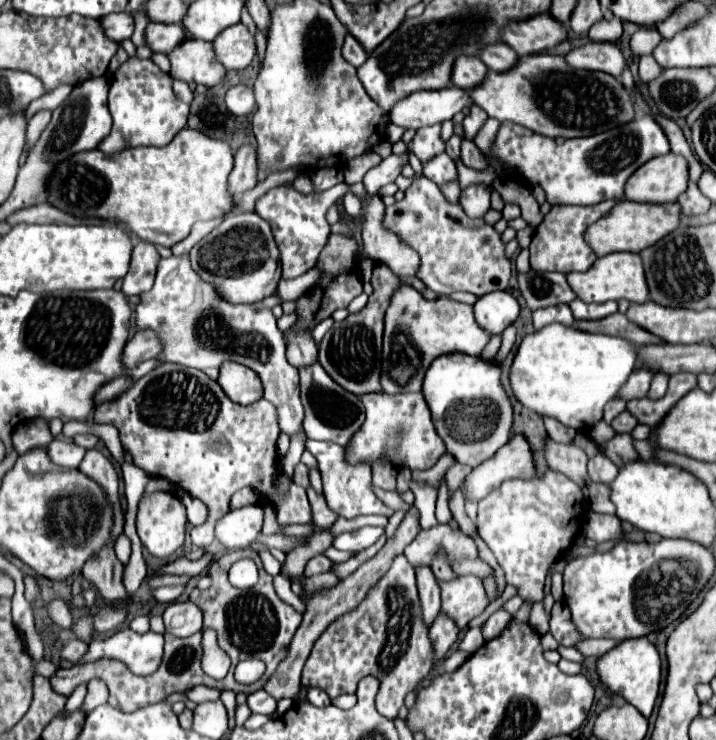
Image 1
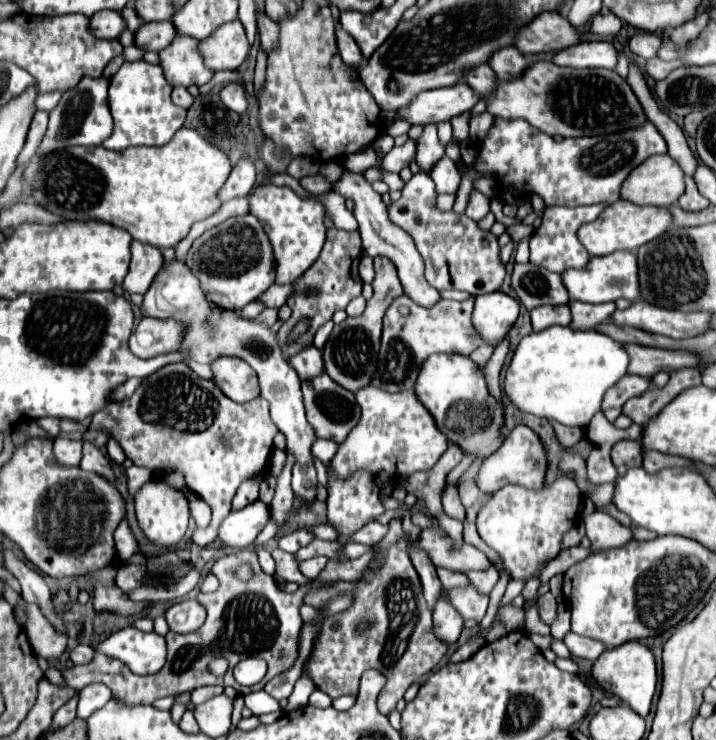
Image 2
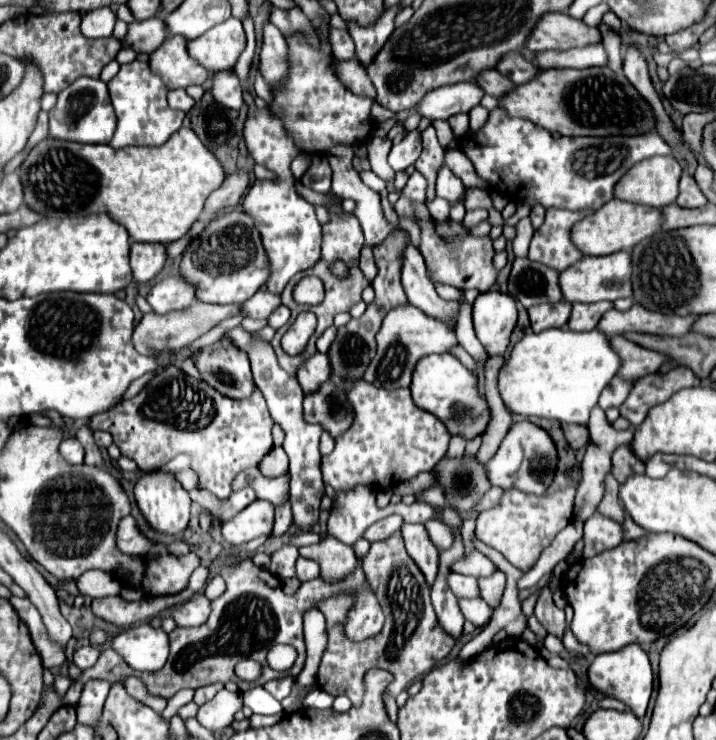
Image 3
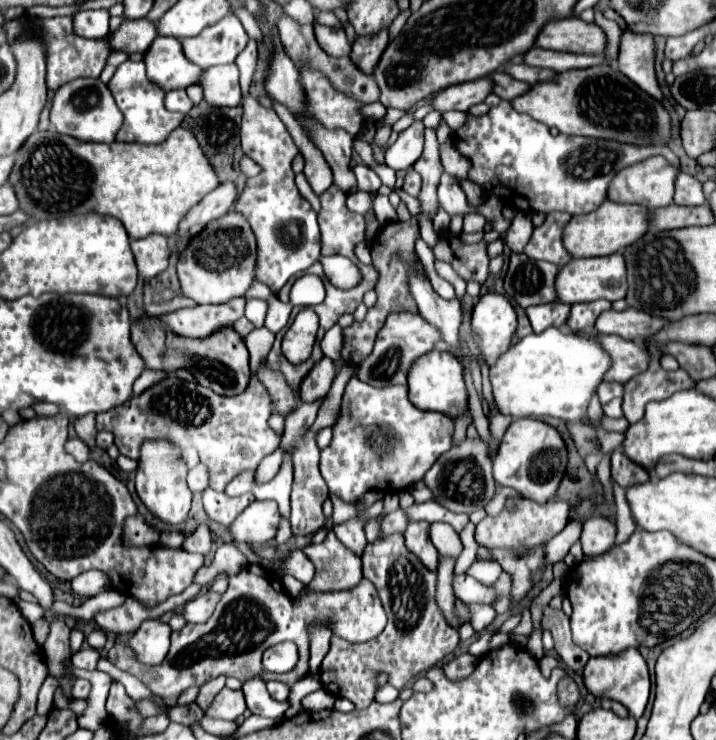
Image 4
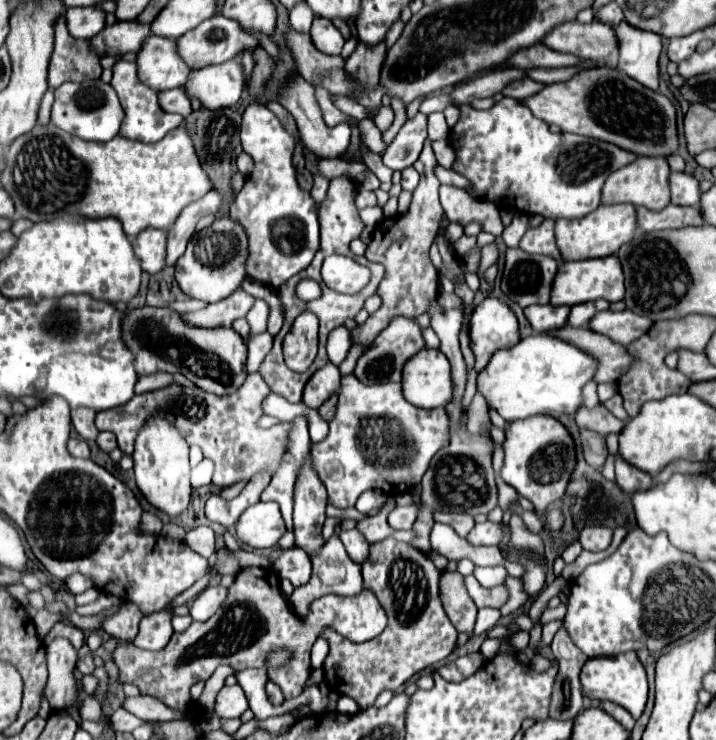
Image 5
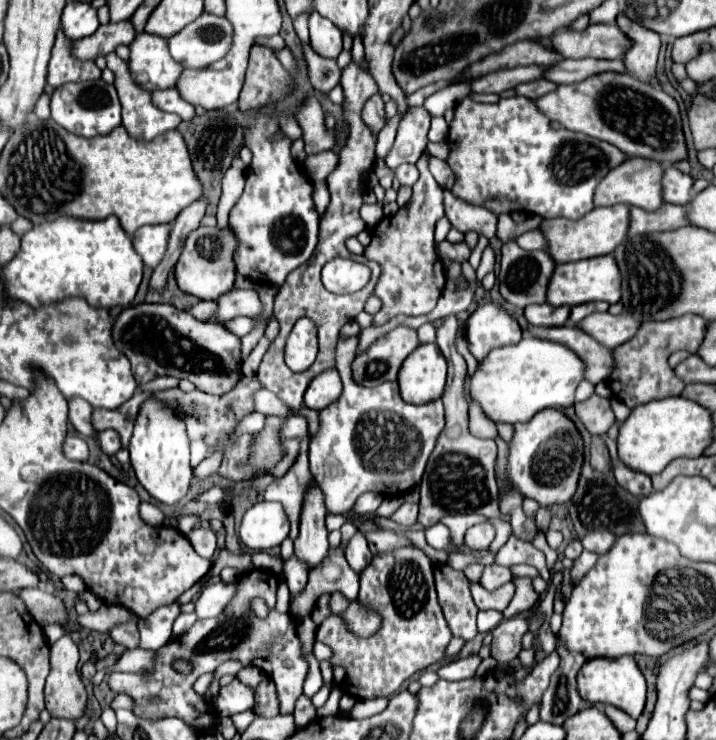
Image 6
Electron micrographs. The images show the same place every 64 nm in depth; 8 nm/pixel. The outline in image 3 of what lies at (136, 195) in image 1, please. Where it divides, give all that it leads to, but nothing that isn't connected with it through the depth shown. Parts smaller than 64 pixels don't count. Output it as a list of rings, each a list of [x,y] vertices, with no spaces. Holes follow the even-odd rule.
[[[180,128],[166,144],[156,148],[114,150],[108,144],[76,144],[46,138],[28,152],[20,166],[20,180],[24,186],[24,202],[44,216],[64,218],[108,214],[112,220],[122,224],[136,242],[170,244],[180,240],[198,220],[204,212],[206,198],[220,188],[226,180],[226,172],[222,162],[202,144],[192,128]]]

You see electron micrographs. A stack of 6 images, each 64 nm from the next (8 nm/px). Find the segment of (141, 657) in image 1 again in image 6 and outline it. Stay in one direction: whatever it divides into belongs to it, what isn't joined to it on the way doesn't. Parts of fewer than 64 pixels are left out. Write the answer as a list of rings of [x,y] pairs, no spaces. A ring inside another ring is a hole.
[[[162,606],[154,610],[148,618],[138,620],[138,630],[140,630],[140,648],[144,650],[158,650],[160,646],[168,644],[172,638],[172,624],[176,616],[180,614],[180,606]]]

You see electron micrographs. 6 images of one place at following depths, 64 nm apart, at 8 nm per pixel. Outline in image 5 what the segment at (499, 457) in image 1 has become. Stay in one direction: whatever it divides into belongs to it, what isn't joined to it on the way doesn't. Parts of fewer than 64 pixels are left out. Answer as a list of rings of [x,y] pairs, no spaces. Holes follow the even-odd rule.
[[[530,416],[528,420],[510,422],[502,448],[504,448],[504,464],[500,468],[502,480],[510,484],[520,496],[528,498],[538,512],[546,510],[552,502],[562,498],[576,464],[576,450],[570,434],[558,420],[554,420],[552,416]]]

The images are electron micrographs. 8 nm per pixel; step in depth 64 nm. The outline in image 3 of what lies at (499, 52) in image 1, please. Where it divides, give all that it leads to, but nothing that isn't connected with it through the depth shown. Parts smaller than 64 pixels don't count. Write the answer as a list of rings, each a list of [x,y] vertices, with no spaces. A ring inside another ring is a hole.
[[[510,52],[508,56],[504,56],[504,60],[496,64],[496,70],[502,76],[508,76],[514,84],[524,84],[538,74],[538,68],[532,62],[528,62],[520,52]]]

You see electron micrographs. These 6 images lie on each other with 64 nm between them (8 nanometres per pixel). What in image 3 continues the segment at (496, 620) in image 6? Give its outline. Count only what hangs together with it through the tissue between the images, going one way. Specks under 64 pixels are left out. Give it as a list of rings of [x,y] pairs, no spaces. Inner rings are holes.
[[[476,596],[476,598],[458,598],[458,604],[460,604],[460,610],[462,610],[464,618],[470,620],[476,628],[486,626],[486,622],[492,616],[490,606],[480,596]]]

